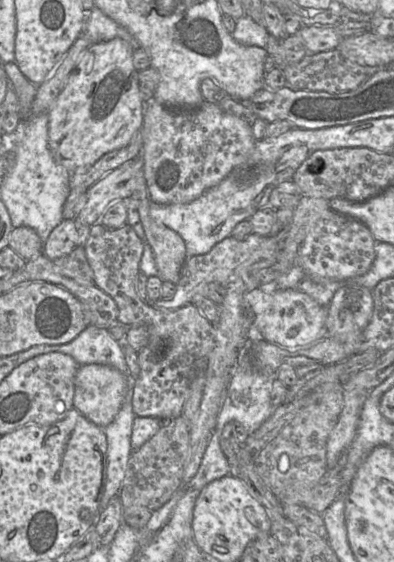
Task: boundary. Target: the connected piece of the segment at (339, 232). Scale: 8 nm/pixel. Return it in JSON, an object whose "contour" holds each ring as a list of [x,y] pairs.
{"contour":[[[330,208],[310,228],[299,251],[297,264],[316,282],[347,280],[365,274],[375,258],[376,241],[369,228],[354,218]]]}

